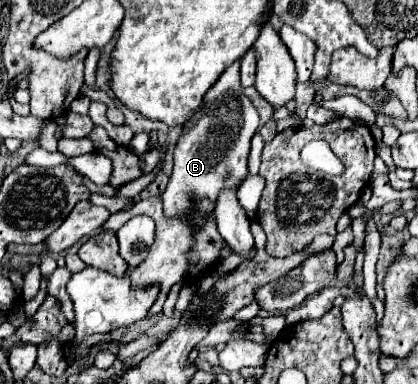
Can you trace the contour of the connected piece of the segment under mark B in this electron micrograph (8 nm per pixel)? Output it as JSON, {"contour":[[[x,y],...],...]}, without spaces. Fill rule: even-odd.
{"contour":[[[236,60],[204,96],[204,108],[196,112],[196,120],[182,128],[174,150],[174,172],[162,196],[164,214],[194,214],[194,198],[216,200],[228,184],[240,186],[248,174],[250,140],[258,122],[258,112],[240,86],[240,60]]]}

